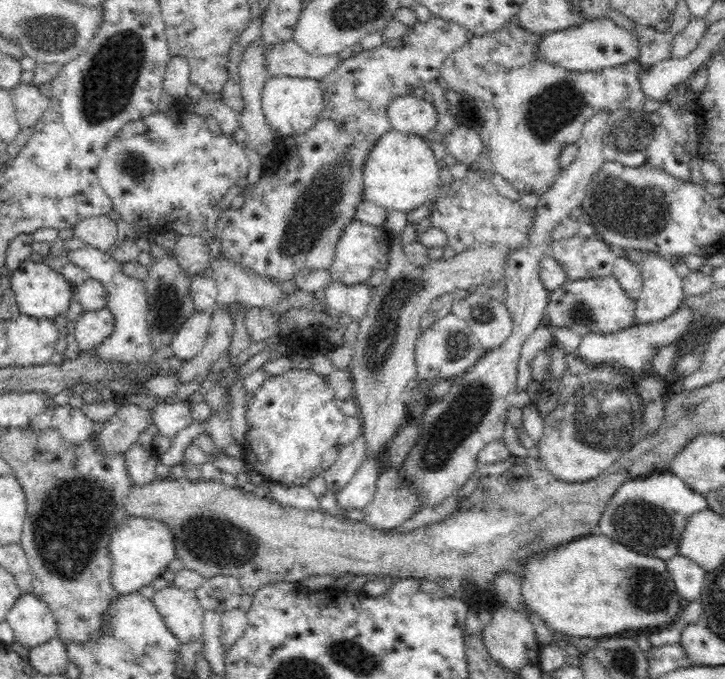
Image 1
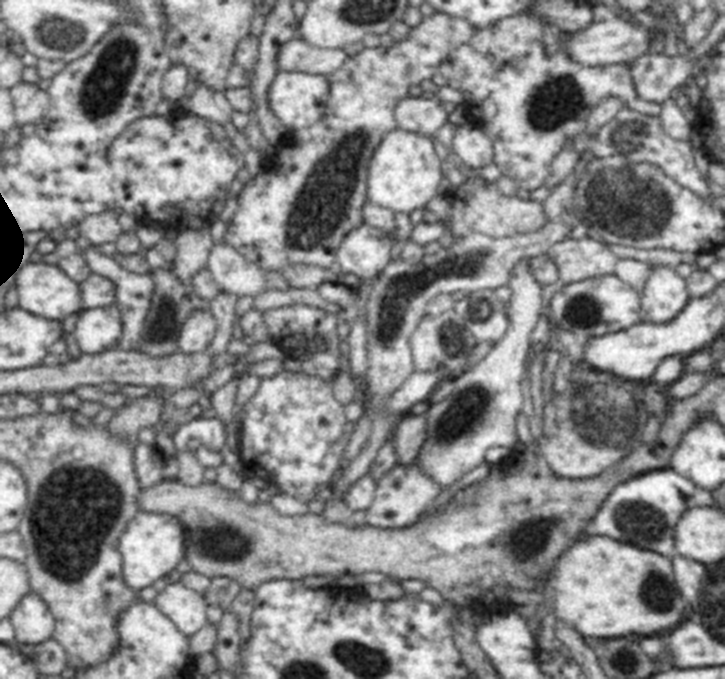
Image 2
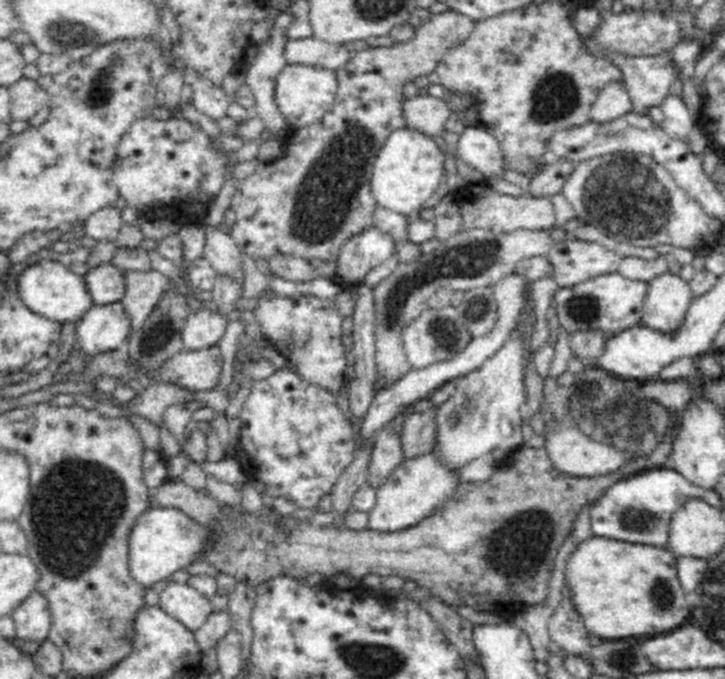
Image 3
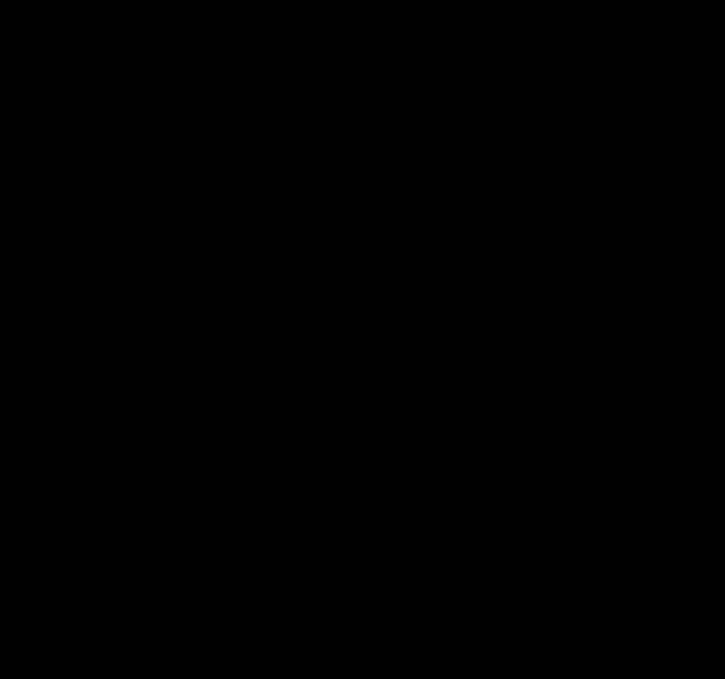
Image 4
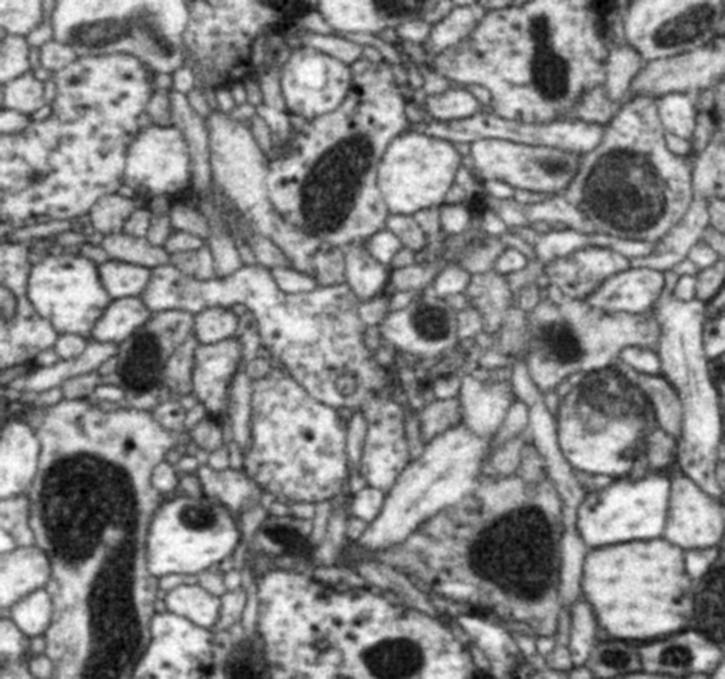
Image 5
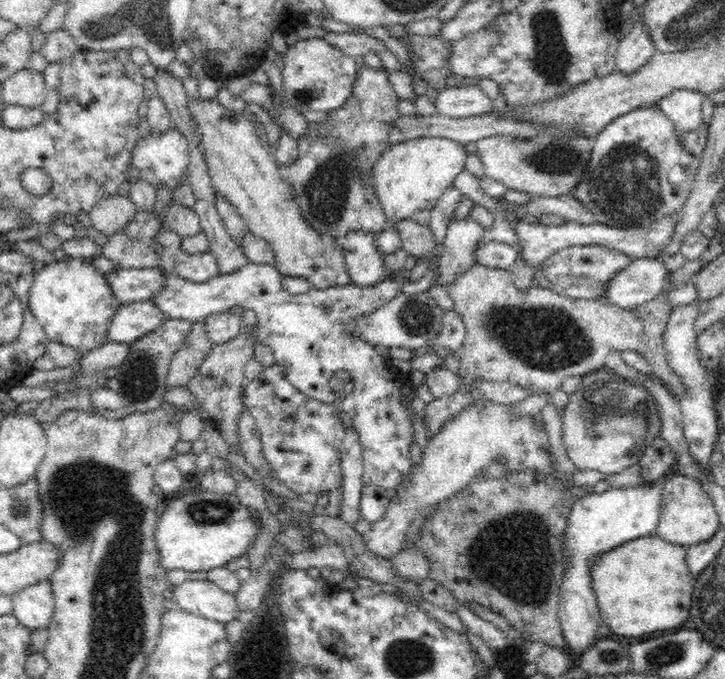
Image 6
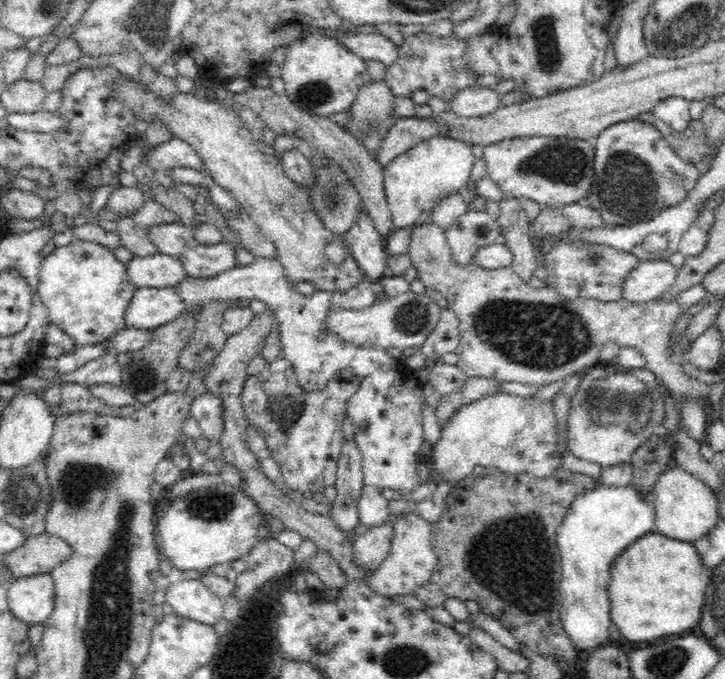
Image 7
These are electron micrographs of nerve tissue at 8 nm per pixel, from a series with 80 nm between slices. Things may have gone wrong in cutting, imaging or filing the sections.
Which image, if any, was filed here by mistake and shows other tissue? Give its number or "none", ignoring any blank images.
none

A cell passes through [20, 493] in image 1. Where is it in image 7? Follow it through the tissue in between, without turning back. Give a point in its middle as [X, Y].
[25, 430]

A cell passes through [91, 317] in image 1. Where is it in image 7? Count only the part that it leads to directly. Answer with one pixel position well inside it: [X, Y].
[152, 308]

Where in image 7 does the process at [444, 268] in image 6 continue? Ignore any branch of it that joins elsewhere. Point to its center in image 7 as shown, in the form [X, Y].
[474, 230]

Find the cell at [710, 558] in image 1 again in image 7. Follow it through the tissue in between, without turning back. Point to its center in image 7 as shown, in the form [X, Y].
[686, 509]

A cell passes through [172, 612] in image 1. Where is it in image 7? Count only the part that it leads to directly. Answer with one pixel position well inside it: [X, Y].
[191, 600]

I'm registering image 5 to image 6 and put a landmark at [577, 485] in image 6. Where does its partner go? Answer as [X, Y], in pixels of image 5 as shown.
[579, 484]

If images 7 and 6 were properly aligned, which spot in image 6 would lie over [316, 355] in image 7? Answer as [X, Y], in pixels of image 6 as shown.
[311, 357]

